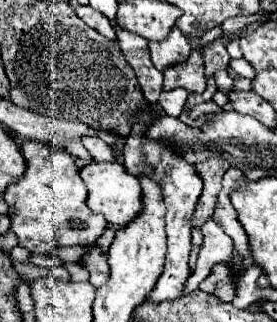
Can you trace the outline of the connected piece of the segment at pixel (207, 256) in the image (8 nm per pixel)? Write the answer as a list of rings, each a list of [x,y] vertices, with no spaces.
[[[209,219],[203,225],[203,249],[197,259],[197,273],[193,273],[185,285],[183,294],[187,295],[195,289],[199,289],[199,283],[209,275],[209,269],[215,263],[221,263],[221,259],[229,261],[233,257],[233,241],[229,235],[223,233],[223,229]]]

